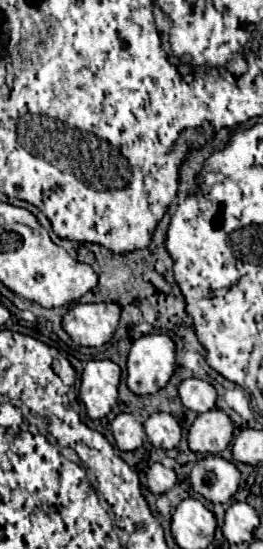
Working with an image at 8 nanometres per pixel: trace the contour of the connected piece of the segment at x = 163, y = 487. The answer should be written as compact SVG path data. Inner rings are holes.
M154 464L150 466L150 470L146 472L146 488L152 494L164 494L168 492L172 486L176 484L176 474L170 468L164 468L162 464Z

